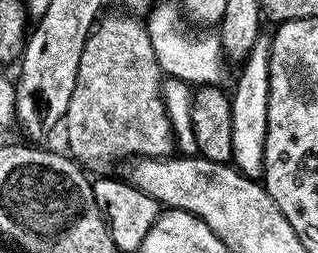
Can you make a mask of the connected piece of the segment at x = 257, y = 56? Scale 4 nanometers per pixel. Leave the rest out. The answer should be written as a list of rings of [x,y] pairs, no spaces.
[[[260,36],[251,52],[240,63],[237,83],[231,89],[231,148],[232,165],[246,177],[260,179],[265,172],[265,145],[267,144],[267,104],[271,96],[270,39]]]

